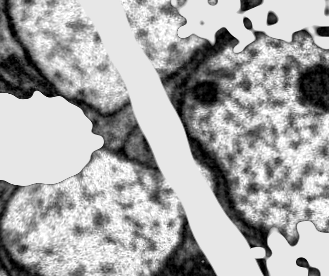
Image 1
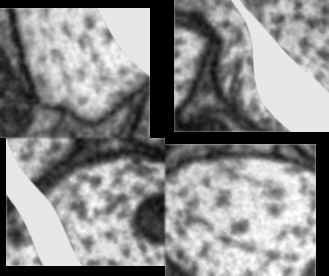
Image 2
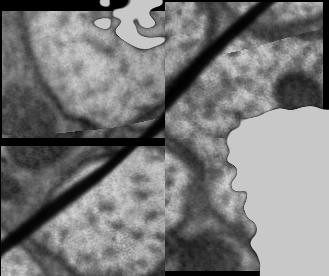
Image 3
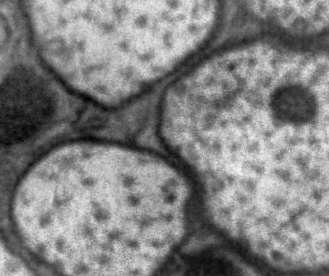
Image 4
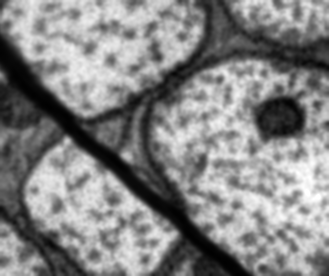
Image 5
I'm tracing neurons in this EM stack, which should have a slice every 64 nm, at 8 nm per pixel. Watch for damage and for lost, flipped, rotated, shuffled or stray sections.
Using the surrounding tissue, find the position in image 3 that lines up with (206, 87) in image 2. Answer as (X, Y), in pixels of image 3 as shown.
(206, 211)

